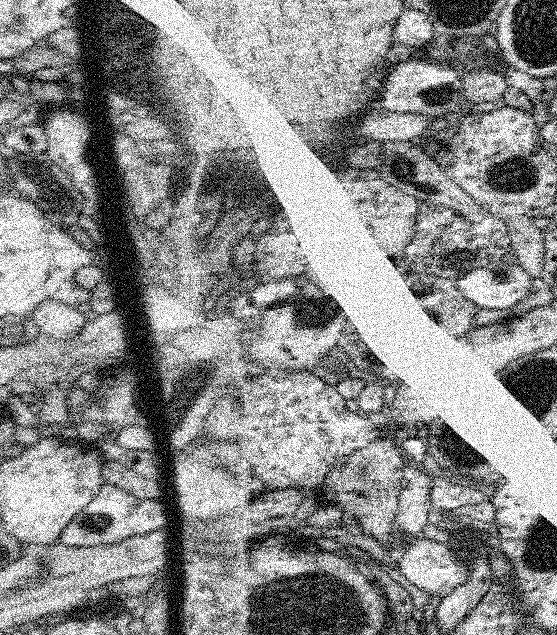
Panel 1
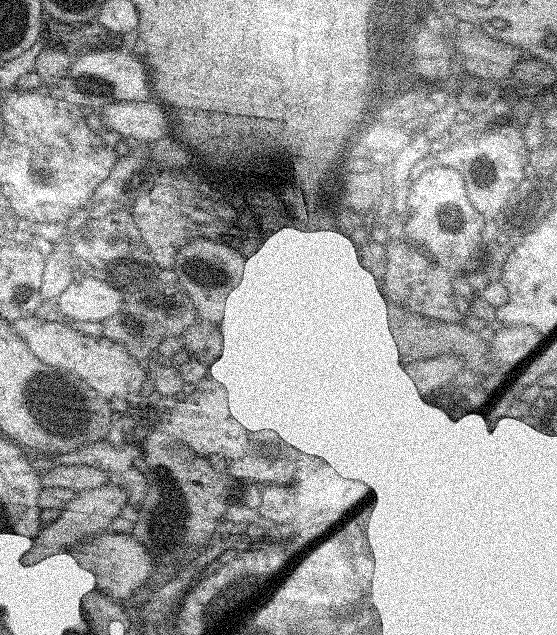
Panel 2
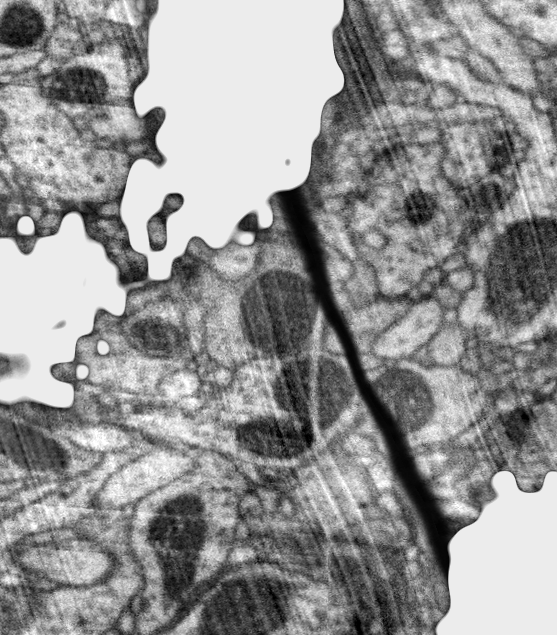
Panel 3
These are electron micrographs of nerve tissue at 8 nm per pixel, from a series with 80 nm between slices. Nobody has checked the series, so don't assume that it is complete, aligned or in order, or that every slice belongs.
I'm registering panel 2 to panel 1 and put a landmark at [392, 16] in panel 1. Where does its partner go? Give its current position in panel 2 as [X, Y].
[144, 5]

